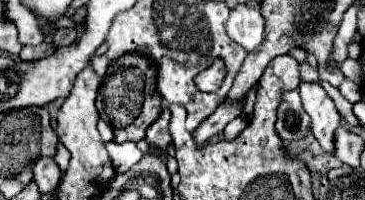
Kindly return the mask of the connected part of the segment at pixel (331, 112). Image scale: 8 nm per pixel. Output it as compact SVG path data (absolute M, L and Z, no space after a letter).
M300 84L304 110L312 118L310 130L326 154L334 154L334 132L342 122L334 102L320 84Z

